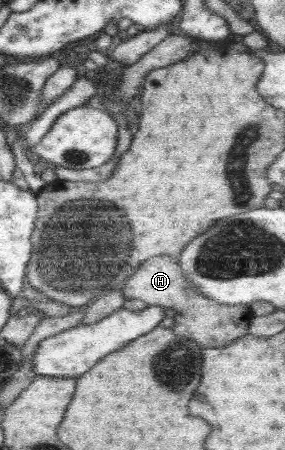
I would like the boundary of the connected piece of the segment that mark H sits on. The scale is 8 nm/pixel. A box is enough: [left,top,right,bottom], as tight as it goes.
[121,256,254,349]

